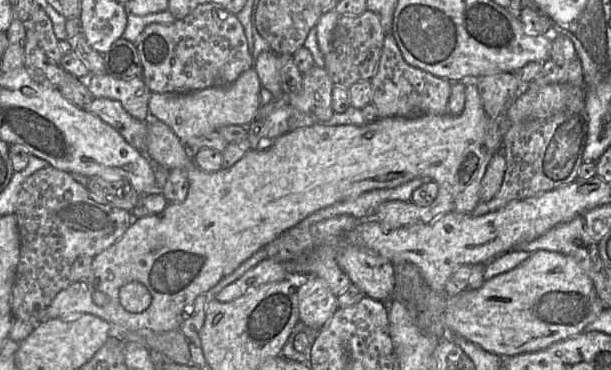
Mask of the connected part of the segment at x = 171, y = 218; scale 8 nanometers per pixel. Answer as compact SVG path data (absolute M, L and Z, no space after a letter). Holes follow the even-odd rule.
M466 81L465 84L465 106L460 115L445 113L415 118L377 118L361 126L316 123L281 135L266 151L250 150L230 168L216 172L199 169L188 153L189 149L170 127L160 120L149 119L147 156L155 166L187 171L189 187L186 198L181 203L168 203L159 214L133 219L120 239L93 257L88 277L70 283L54 297L47 309L46 319L75 320L80 314L89 313L107 321L113 328L153 332L178 329L198 296L209 291L264 246L321 209L375 189L395 188L414 178L436 182L437 204L440 207L453 205L454 208L455 197L464 190L459 183L459 167L468 153L483 144L489 120L476 81ZM133 281L142 283L151 294L149 307L140 313L127 311L119 299L121 287ZM96 291L107 295L105 305L95 304L93 294Z

